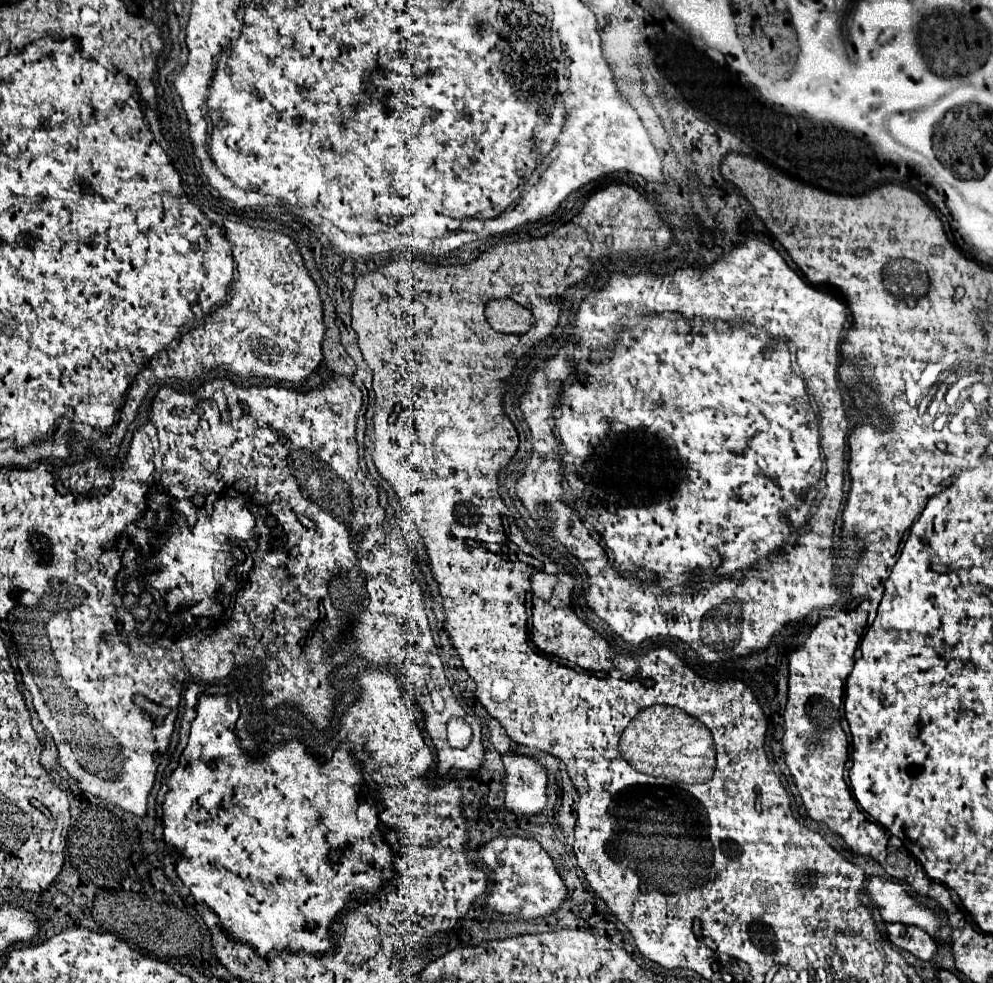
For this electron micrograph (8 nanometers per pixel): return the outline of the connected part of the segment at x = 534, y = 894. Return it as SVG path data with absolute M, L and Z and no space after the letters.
M501 837L483 845L479 855L487 863L487 867L495 871L495 887L493 893L487 897L489 909L525 921L533 917L549 915L555 909L559 909L567 889L551 857L537 841L521 839L521 837L509 837L509 839Z

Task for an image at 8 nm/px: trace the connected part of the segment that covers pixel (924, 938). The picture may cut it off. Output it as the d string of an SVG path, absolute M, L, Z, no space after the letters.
M889 923L887 937L899 949L913 953L921 961L935 961L935 957L939 955L935 939L931 935L925 935L925 931L921 931L919 927L901 927L901 923Z

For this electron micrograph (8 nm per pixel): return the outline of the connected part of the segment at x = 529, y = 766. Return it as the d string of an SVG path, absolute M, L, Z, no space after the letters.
M507 753L503 759L505 809L519 817L533 817L547 805L547 767L527 755Z

